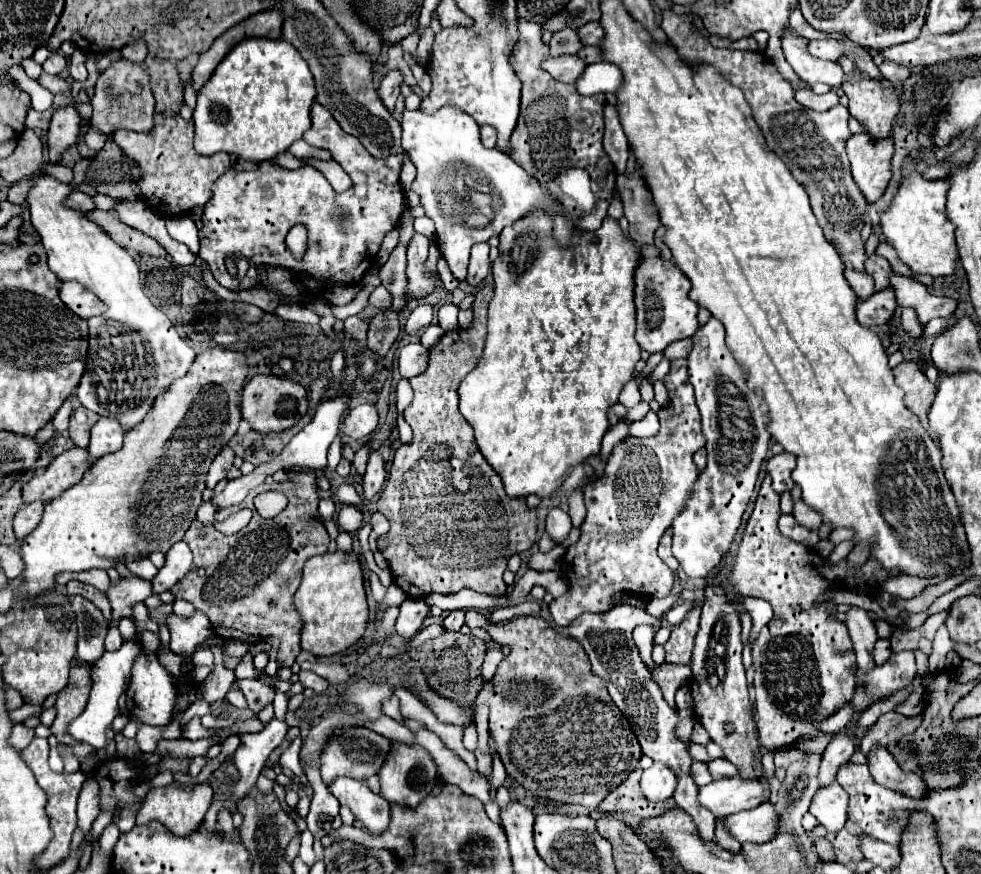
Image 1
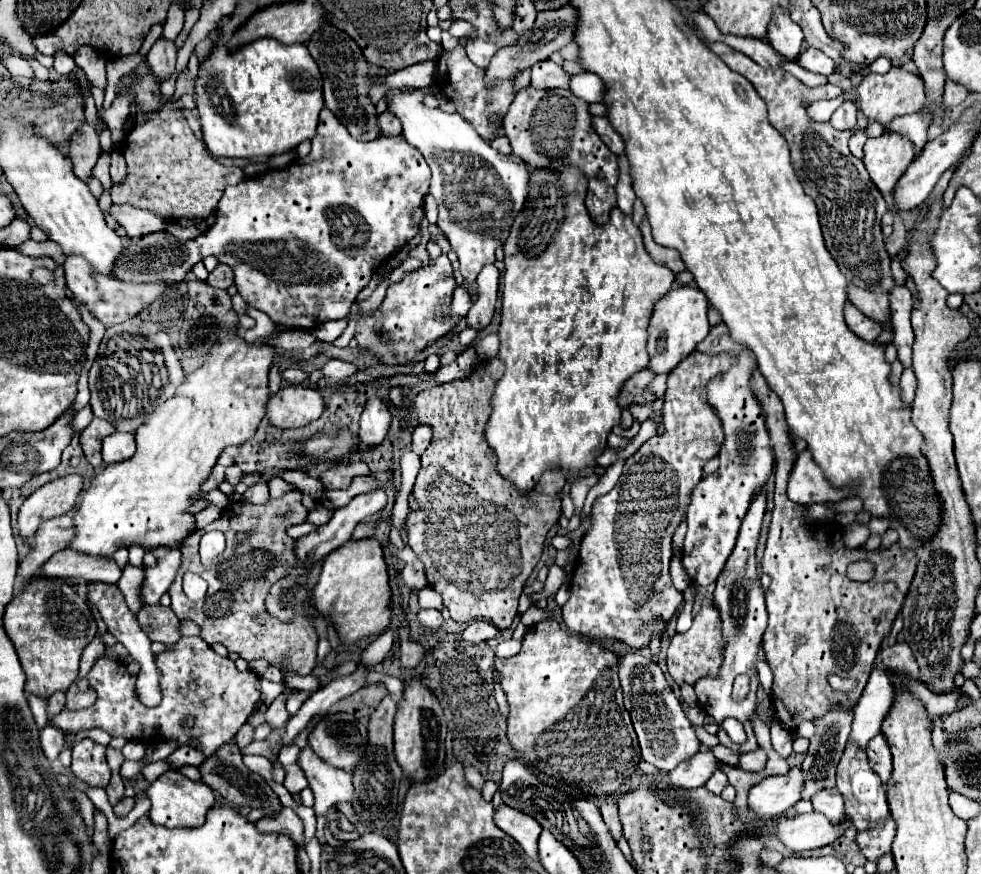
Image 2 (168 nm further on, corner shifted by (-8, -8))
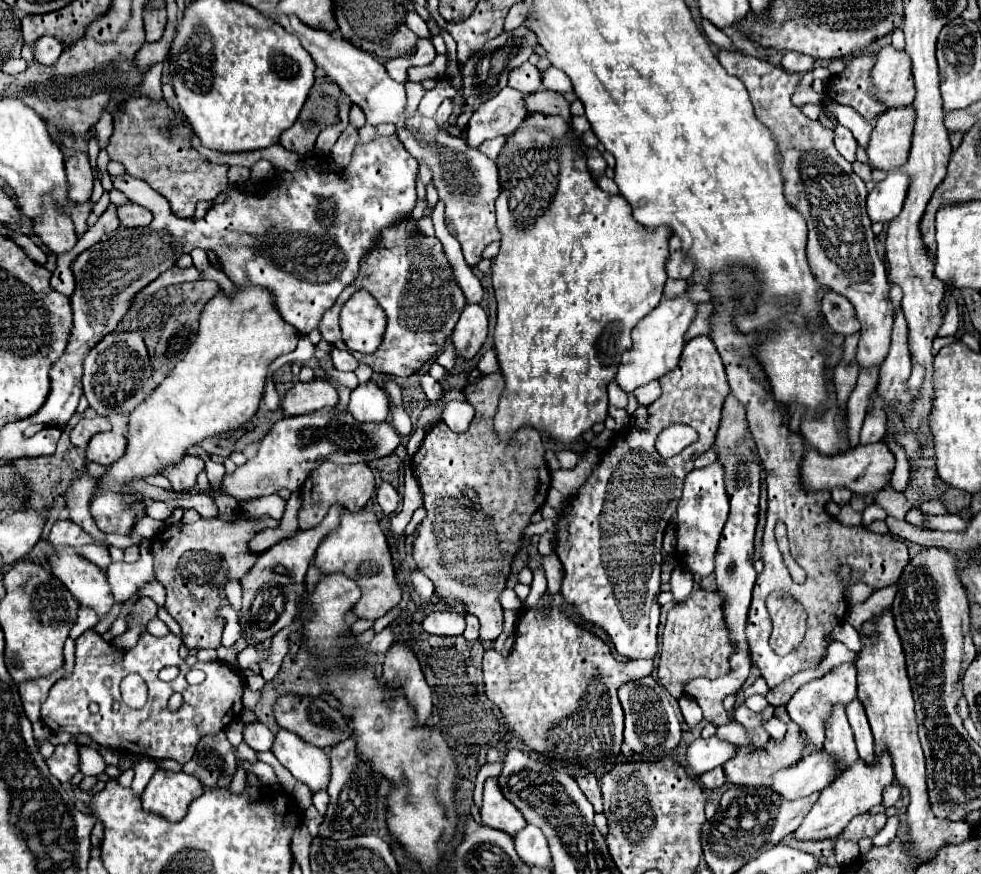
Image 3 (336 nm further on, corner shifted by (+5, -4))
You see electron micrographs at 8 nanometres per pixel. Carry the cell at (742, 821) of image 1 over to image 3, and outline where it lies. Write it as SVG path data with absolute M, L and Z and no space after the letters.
M883 752L879 758L873 760L873 764L863 762L861 758L851 764L839 780L831 782L819 796L817 804L811 808L803 824L795 830L795 836L799 840L825 840L825 838L837 838L841 836L843 828L851 822L853 816L869 812L873 806L881 804L881 792L887 784L891 784L895 778L893 772L893 760L887 752Z

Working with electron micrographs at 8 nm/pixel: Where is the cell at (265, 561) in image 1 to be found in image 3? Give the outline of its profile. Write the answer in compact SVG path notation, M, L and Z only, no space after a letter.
M239 514L235 516L235 520L231 522L223 522L221 518L215 520L197 520L193 524L173 524L163 528L151 542L151 550L153 550L153 570L155 570L155 578L165 586L167 590L167 600L165 600L165 608L167 612L179 622L181 632L183 632L183 644L187 648L217 648L221 646L221 632L223 632L223 622L221 618L217 618L217 608L221 606L221 592L223 584L229 578L241 580L243 574L247 574L247 570L255 564L257 554L251 554L247 550L249 540L255 536L255 520Z

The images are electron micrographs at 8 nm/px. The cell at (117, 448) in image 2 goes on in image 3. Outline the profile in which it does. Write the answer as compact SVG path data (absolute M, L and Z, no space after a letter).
M117 432L95 434L85 448L85 462L95 462L101 466L115 464L127 448L127 438Z

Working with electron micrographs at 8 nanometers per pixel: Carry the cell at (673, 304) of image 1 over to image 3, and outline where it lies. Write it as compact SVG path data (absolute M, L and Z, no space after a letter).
M677 296L671 300L663 298L659 306L635 326L633 346L627 352L623 352L619 372L615 378L623 392L633 392L643 384L649 384L651 380L659 380L663 374L667 374L677 366L679 356L683 352L683 344L685 344L683 334L691 326L693 316L695 316L695 304L685 296Z

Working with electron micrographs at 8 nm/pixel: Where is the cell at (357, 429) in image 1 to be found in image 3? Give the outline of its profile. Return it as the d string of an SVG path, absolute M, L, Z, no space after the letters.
M375 382L359 384L351 392L349 412L359 422L383 422L389 414L389 396Z

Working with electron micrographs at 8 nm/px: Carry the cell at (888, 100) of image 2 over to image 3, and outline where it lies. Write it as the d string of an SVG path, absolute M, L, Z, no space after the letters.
M891 44L883 46L871 76L877 96L887 108L909 106L913 102L915 80L911 72L911 58L905 50L897 50Z

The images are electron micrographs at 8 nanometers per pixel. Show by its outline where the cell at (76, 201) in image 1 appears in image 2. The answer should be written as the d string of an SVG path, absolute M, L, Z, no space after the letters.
M112 204L108 214L120 222L120 226L126 230L126 234L130 238L134 236L144 236L144 234L150 234L150 232L160 232L160 230L166 230L166 224L160 216L152 214L152 212L146 212L146 210L140 210L140 208L134 208L134 206L116 206Z

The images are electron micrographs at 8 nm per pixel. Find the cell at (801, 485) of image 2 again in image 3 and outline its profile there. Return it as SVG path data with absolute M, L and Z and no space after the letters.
M875 442L867 446L857 446L847 452L839 452L835 456L823 456L815 448L807 448L801 474L803 474L803 486L807 490L831 490L835 486L845 486L855 494L875 494L881 492L893 474L895 468L895 456L887 448L885 442Z

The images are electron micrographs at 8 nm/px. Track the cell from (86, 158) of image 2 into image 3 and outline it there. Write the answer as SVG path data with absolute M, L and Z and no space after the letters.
M75 154L65 162L67 184L69 184L69 200L73 204L85 204L93 192L93 170L89 166L87 154Z

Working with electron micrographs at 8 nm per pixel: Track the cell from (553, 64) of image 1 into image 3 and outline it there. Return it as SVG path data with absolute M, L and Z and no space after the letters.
M523 62L509 72L509 86L525 94L537 92L541 90L541 72L531 62Z

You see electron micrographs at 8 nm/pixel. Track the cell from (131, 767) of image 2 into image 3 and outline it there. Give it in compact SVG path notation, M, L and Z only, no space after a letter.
M79 746L79 770L87 776L97 776L103 774L105 770L105 762L101 758L101 754L91 748L91 746Z

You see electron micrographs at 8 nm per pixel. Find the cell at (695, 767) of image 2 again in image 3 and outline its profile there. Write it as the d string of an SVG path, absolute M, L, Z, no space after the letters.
M717 736L707 740L699 738L687 750L687 770L691 774L703 774L717 766L723 766L735 754L737 754L737 746L727 740L721 740Z

